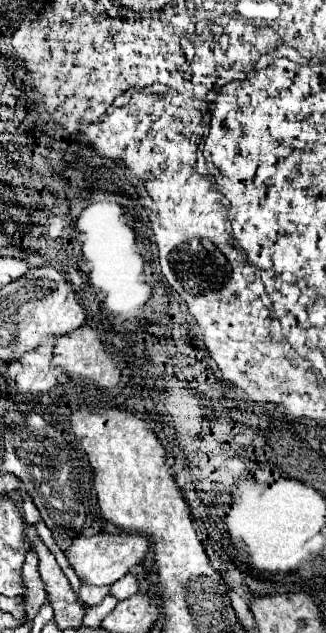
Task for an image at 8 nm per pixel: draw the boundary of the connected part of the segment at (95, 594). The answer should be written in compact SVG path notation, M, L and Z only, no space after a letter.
M82 584L82 590L80 590L80 598L90 604L90 606L96 606L100 604L100 600L108 594L108 588L92 588L88 584Z

